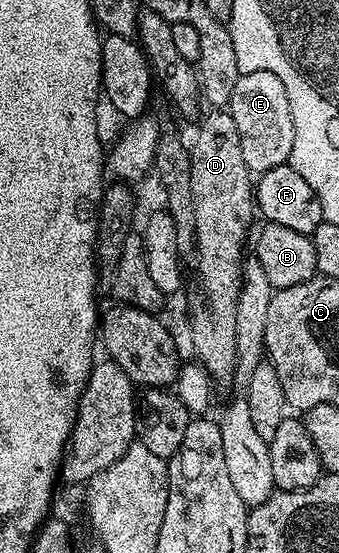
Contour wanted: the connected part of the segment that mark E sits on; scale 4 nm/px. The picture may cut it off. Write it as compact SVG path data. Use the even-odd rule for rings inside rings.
M249 72L240 74L237 88L233 88L233 96L229 113L237 124L237 132L241 136L241 156L245 156L245 164L258 176L269 172L269 168L277 168L290 163L293 152L293 112L289 108L289 95L285 93L285 84L273 76L273 72Z

